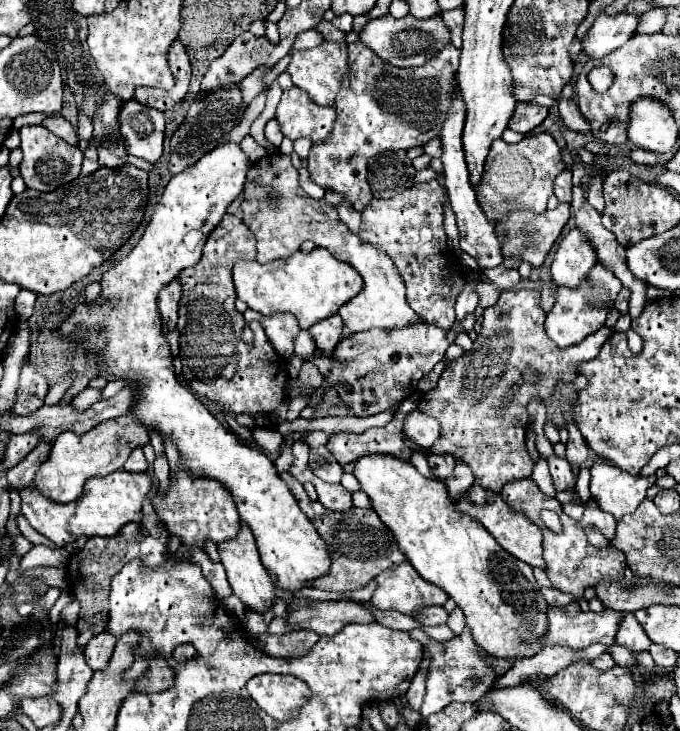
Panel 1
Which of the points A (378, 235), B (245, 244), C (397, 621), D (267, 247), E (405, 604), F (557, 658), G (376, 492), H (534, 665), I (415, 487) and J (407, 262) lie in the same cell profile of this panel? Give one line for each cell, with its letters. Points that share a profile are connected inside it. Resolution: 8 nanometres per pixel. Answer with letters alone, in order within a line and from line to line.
A J
B
C
D
E
F H
G I

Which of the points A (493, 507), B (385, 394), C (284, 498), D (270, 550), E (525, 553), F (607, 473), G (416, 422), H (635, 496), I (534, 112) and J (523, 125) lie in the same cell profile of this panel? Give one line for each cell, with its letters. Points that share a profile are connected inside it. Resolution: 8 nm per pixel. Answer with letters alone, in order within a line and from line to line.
A E
B
C D
F H
G
I J

